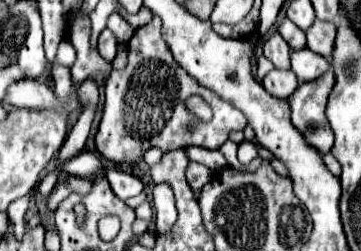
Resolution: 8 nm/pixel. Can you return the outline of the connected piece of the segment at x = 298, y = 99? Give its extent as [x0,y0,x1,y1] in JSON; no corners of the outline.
[287,66,335,154]

